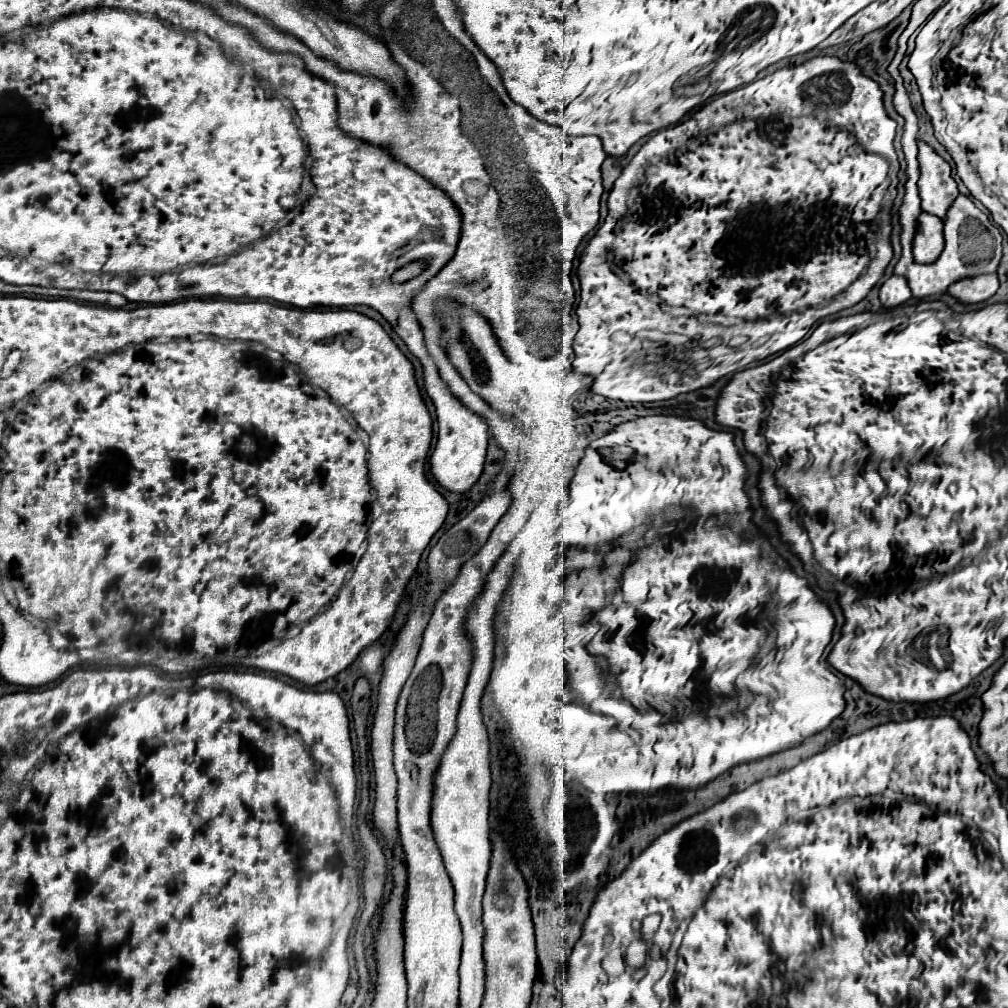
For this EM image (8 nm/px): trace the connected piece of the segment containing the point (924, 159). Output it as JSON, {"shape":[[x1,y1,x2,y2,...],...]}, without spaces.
{"shape":[[919,140,919,162,921,162,921,208,927,214,933,214,945,220,949,206,953,206,953,198,957,198,959,188,951,178,951,166,935,154,931,146]]}

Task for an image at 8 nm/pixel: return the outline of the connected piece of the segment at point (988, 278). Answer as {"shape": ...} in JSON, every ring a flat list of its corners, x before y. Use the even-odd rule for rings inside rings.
{"shape":[[983,274,983,276,965,278,965,280,955,282,949,288,949,294,957,298,957,302,961,304,981,304,993,298,997,290,999,290,997,274]]}

